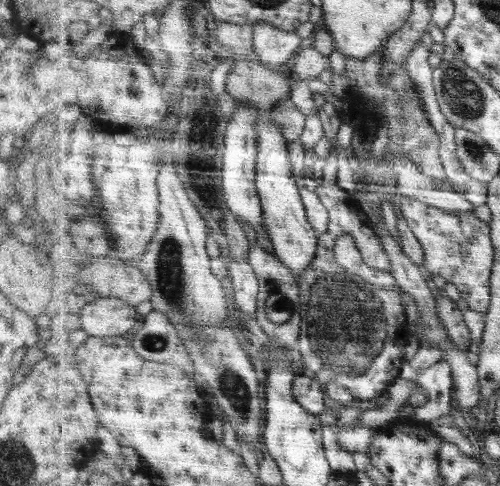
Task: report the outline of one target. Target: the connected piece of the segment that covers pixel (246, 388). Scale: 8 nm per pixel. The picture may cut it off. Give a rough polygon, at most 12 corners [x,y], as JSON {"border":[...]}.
{"border":[[175,163],[139,264],[237,438],[262,451],[261,377],[227,326],[211,230]]}

